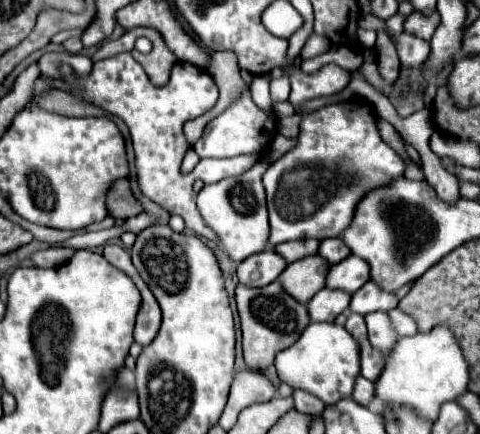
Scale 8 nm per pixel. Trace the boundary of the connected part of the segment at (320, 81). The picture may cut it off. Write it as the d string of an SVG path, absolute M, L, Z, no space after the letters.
M325 65L315 75L305 75L301 69L291 71L291 91L289 103L293 107L299 107L301 103L317 97L327 97L343 91L347 83L351 81L351 73L337 67L337 65Z

